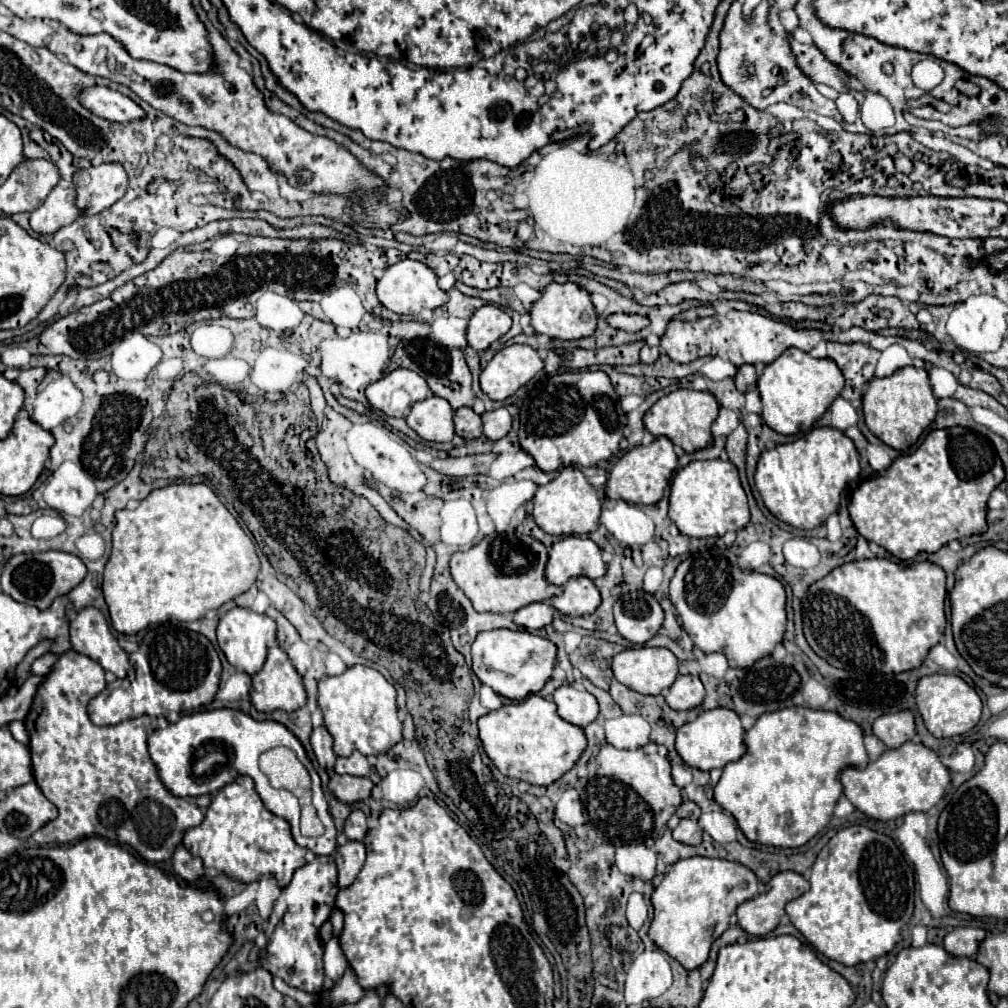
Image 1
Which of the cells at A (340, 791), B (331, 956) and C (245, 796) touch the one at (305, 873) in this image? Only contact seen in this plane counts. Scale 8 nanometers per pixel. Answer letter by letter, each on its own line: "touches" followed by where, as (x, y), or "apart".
A: apart
B: touches (322, 963)
C: touches (292, 875)

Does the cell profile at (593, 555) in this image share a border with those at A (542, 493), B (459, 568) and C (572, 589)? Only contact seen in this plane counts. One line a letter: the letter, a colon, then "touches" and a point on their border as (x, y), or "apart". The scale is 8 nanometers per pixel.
A: touches (575, 534)
B: touches (545, 576)
C: touches (576, 577)

